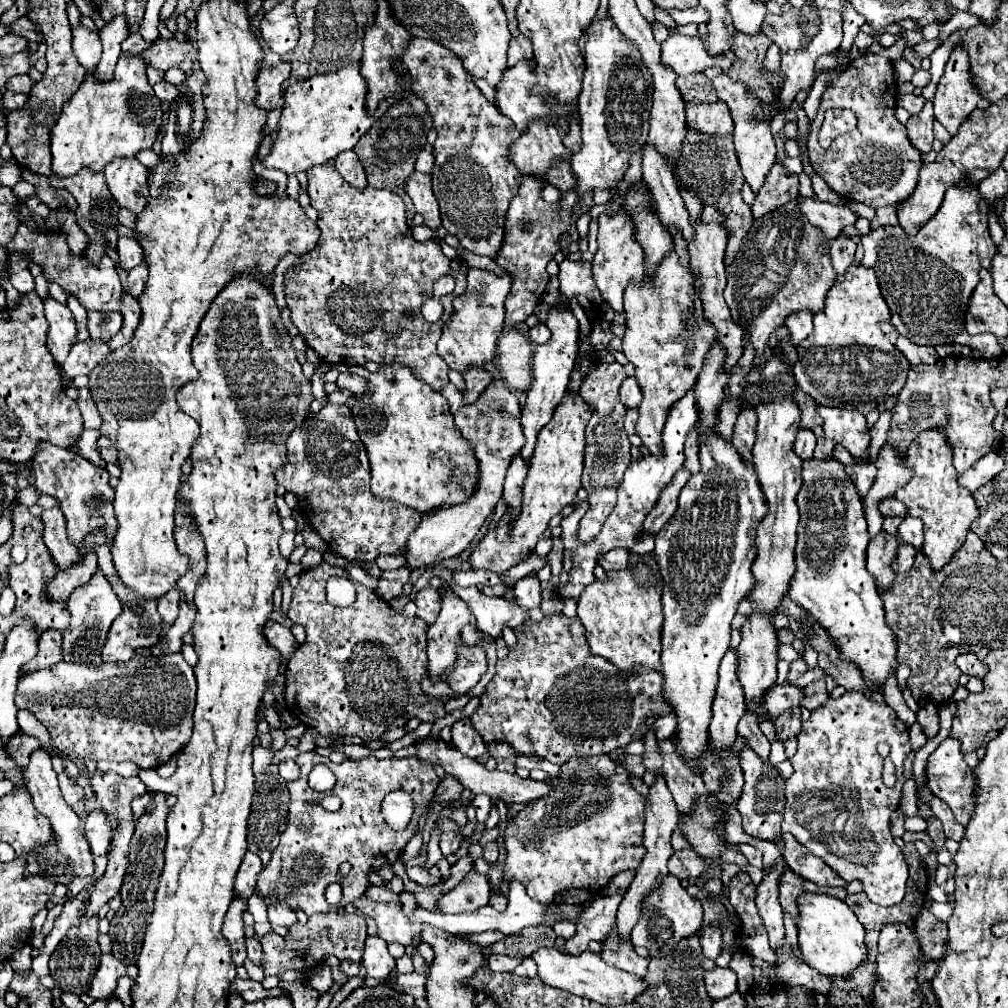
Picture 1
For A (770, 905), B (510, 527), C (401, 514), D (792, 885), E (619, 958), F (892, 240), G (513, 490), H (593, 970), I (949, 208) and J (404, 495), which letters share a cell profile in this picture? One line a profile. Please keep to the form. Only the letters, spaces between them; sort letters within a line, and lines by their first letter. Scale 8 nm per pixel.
A
B
C
D
E
F I
G
H
J

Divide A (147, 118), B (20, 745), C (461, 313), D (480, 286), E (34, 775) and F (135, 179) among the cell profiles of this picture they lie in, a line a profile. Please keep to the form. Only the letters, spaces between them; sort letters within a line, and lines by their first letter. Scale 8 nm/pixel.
A
B
C D
E
F

